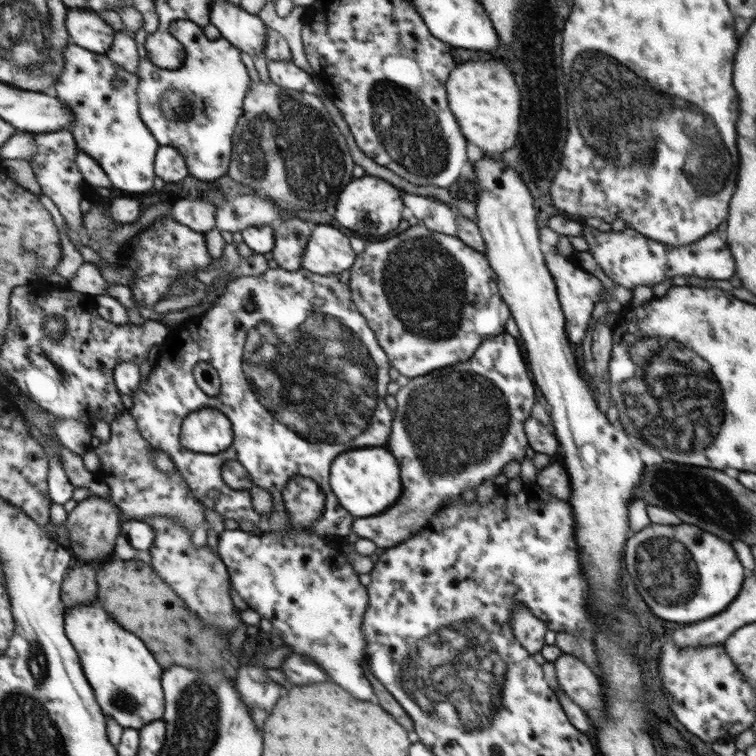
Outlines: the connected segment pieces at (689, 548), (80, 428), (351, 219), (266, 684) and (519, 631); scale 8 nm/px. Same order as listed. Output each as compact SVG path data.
M650 524L627 540L623 552L628 573L640 596L662 620L692 624L716 617L742 589L746 570L734 548L698 526Z
M71 418L53 420L53 429L59 436L59 442L74 454L83 457L90 448L92 430Z
M365 174L344 188L335 206L334 218L342 224L347 233L358 236L360 234L378 236L378 234L388 234L390 230L398 228L399 222L403 219L404 208L398 188L386 180Z
M251 664L240 665L235 684L256 728L262 730L264 720L270 716L282 688L264 676L262 665Z
M518 603L512 612L512 630L517 641L530 655L541 652L544 648L544 634L548 628L526 608L526 603Z

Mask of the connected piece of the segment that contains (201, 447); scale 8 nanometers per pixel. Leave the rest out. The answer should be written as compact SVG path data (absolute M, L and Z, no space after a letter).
M215 408L191 412L181 424L180 446L192 452L218 454L233 444L230 420Z

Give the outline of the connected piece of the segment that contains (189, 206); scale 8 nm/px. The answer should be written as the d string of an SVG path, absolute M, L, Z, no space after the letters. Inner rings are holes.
M188 197L172 204L168 218L174 218L192 230L207 233L215 227L215 211L217 207L204 199Z

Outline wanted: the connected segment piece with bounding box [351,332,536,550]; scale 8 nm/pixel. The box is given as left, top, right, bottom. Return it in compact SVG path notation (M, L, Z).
M504 332L488 337L466 362L448 365L444 369L432 370L431 373L409 379L396 392L395 398L397 409L394 411L387 448L400 464L403 491L398 502L383 513L364 518L355 517L351 530L360 538L368 538L385 550L418 534L451 498L460 498L467 488L478 487L484 480L500 476L508 462L516 460L522 463L525 460L529 440L524 425L531 417L536 392L516 338Z

